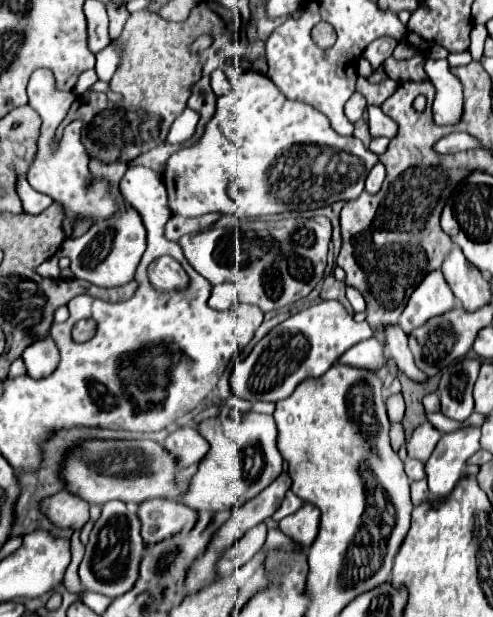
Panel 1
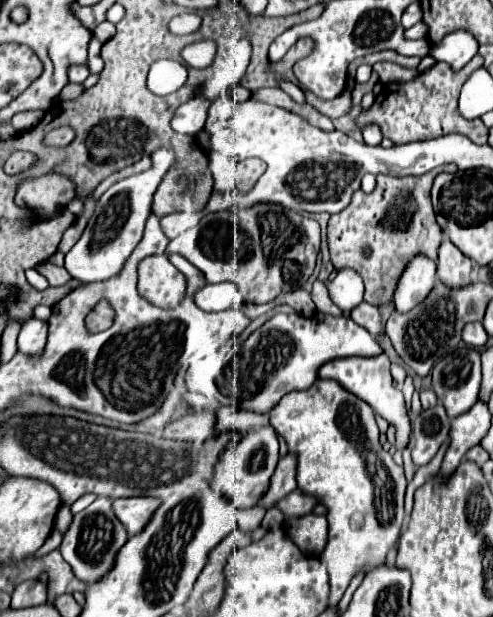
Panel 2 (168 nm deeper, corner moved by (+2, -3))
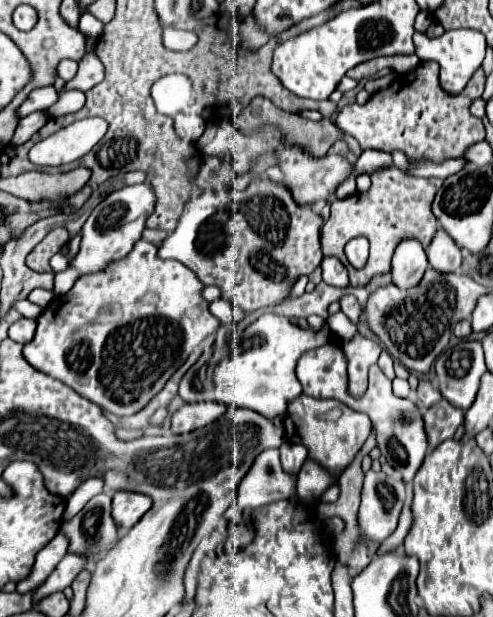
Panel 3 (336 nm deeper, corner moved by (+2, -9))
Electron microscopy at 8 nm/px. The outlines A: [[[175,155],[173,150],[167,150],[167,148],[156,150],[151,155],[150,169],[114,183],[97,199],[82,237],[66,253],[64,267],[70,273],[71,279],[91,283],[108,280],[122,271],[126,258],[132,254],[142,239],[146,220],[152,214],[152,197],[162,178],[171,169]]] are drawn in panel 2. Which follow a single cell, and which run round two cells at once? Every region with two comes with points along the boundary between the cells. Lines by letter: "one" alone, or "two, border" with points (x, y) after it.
A: one

